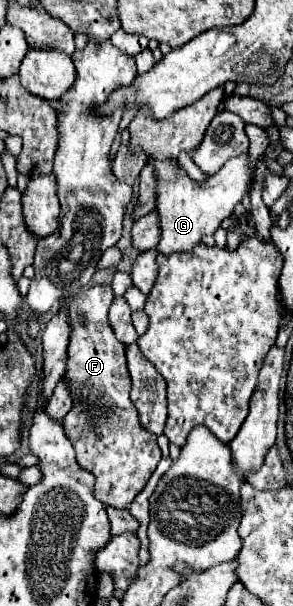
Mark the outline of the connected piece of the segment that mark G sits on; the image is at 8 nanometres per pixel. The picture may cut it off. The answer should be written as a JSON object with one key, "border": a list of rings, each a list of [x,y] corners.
{"border":[[[250,155],[230,159],[216,175],[198,183],[188,177],[188,173],[180,167],[178,161],[162,163],[158,159],[148,159],[158,179],[154,211],[160,217],[160,241],[156,245],[156,251],[160,255],[172,255],[176,251],[192,251],[194,245],[198,245],[204,235],[214,235],[214,231],[220,227],[220,221],[230,217],[234,205],[240,203],[240,199],[248,193],[248,181],[250,181],[248,161]]]}

